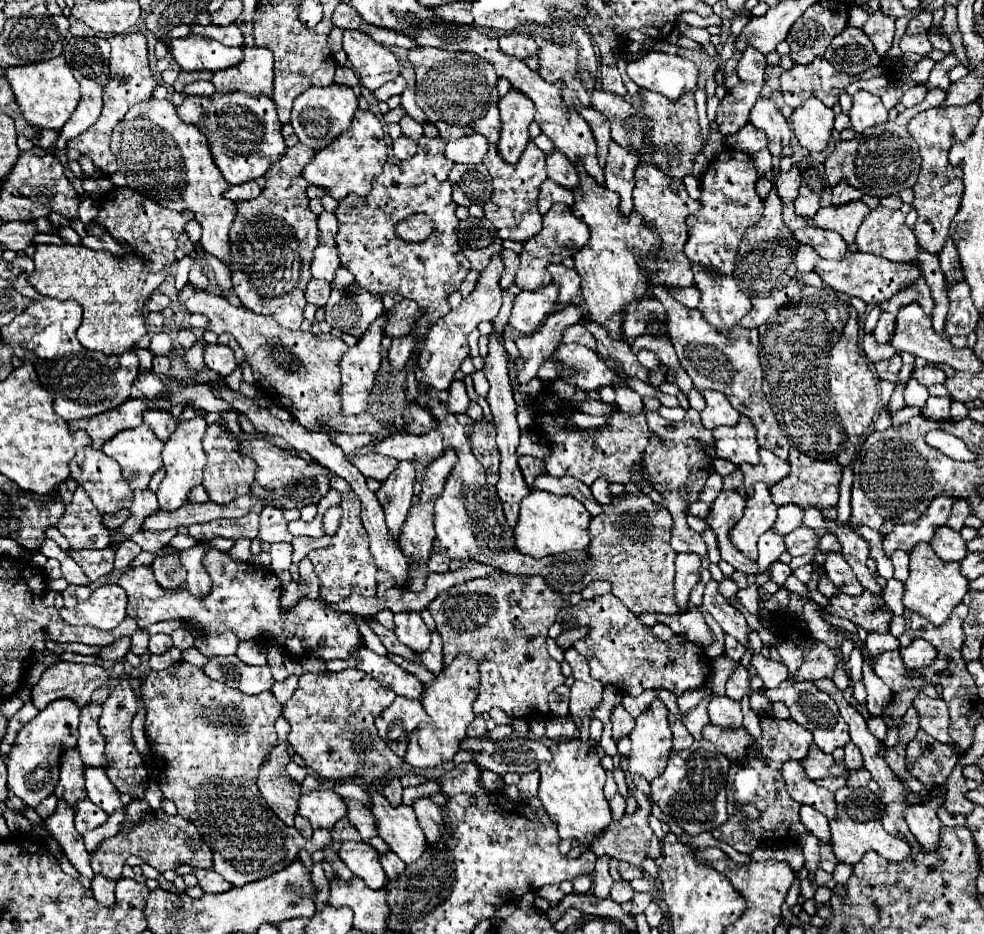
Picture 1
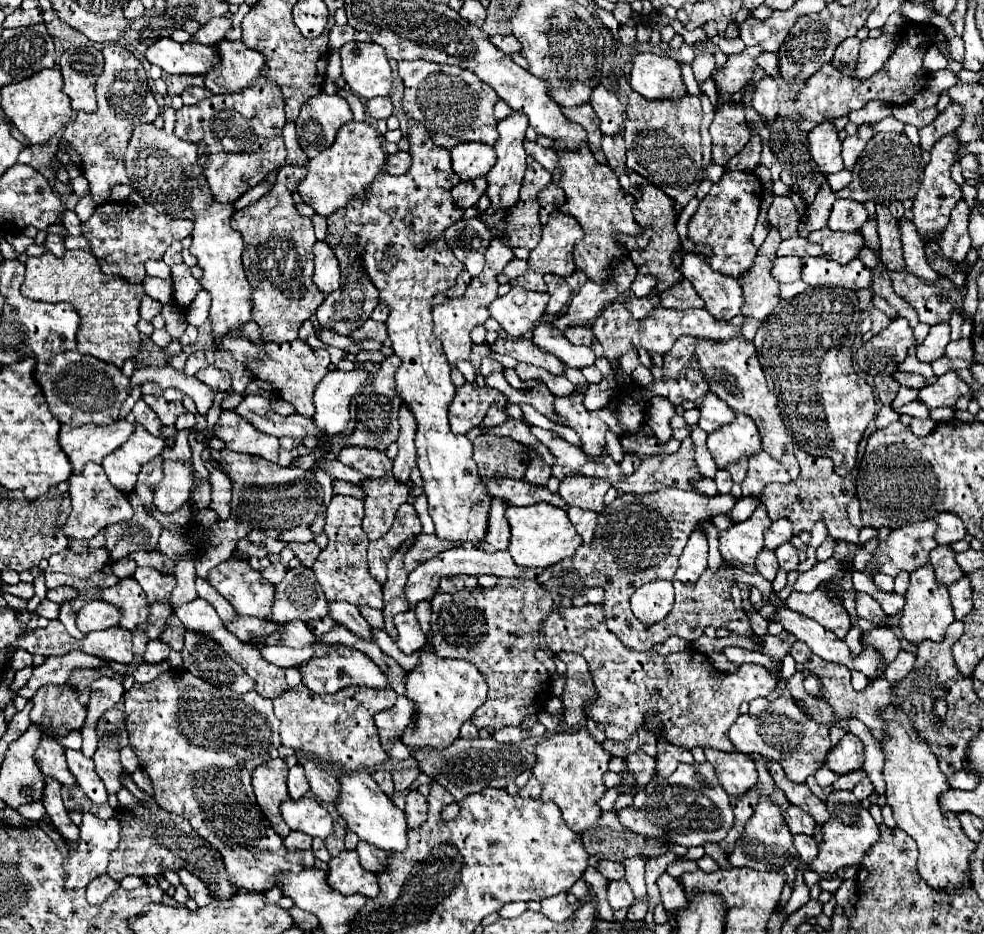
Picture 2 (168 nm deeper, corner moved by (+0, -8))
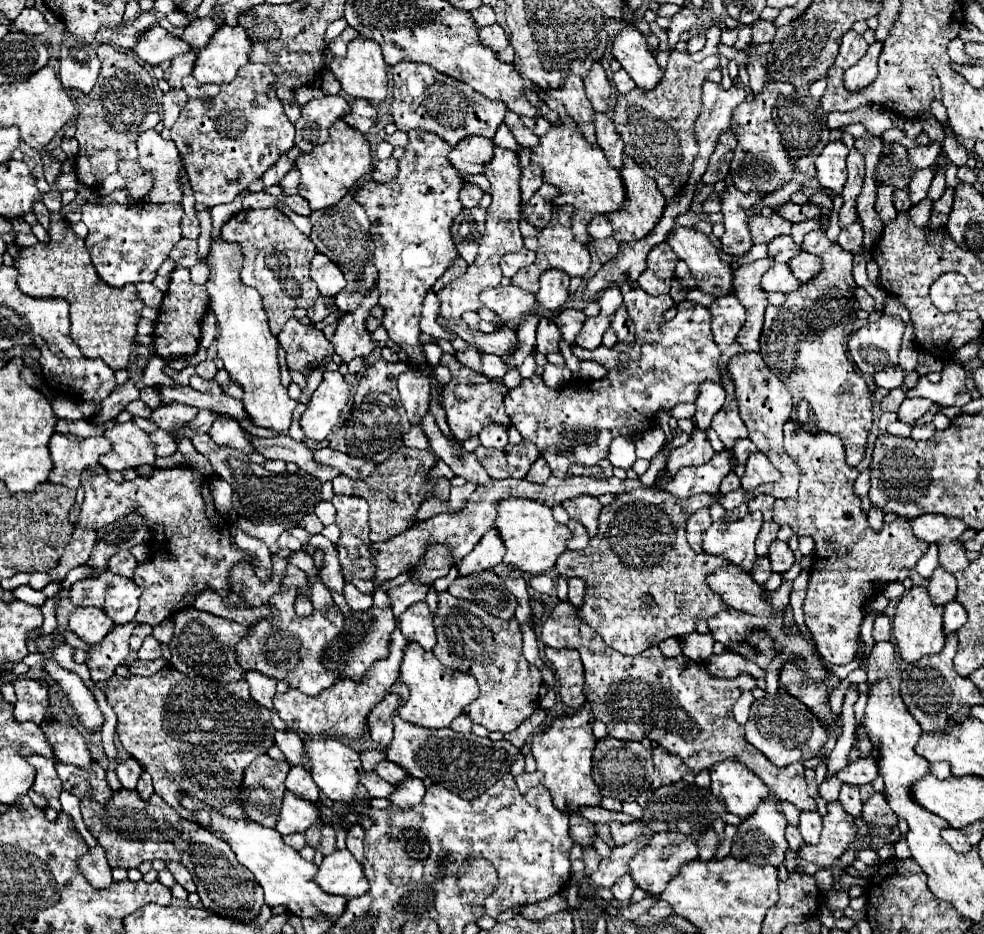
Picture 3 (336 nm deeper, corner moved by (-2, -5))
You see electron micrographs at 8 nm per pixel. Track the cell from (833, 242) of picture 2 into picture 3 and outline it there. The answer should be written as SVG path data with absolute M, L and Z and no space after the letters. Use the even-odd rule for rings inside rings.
M820 230L810 232L804 238L802 250L820 256L822 260L822 272L816 274L806 284L800 284L798 290L786 294L786 300L782 306L768 306L766 308L766 320L764 330L760 336L760 354L766 362L766 366L786 382L786 388L790 388L794 398L794 410L792 420L796 420L800 426L808 428L810 432L832 432L832 426L836 426L836 434L842 438L846 448L846 462L850 466L858 466L858 462L866 454L866 442L872 428L872 400L870 390L866 382L862 380L860 372L856 372L854 364L850 362L844 342L848 340L850 332L854 330L856 312L860 306L856 306L856 282L852 278L852 254L842 250L838 244L830 242L826 234Z

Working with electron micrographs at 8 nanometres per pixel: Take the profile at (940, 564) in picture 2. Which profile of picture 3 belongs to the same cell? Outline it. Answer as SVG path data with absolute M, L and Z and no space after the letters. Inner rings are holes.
M936 568L928 586L928 594L936 606L944 606L956 598L956 578L944 568Z

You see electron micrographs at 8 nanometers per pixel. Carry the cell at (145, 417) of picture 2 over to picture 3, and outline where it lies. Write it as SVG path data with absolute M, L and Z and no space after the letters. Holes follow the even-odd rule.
M132 400L128 406L126 406L126 410L132 414L132 416L140 416L140 418L150 418L150 414L152 414L152 410L142 402L142 400Z

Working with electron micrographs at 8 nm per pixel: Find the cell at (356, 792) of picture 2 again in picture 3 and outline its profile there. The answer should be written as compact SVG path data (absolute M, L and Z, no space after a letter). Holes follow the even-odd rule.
M302 738L302 740L304 740L304 752L310 762L310 776L316 782L316 786L336 802L352 802L362 772L358 752L338 738Z

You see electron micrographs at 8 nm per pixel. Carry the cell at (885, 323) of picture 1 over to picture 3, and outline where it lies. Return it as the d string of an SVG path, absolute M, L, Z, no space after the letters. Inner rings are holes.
M856 288L856 302L858 302L860 308L866 310L868 314L874 312L874 300L872 300L872 296L870 296L864 288Z

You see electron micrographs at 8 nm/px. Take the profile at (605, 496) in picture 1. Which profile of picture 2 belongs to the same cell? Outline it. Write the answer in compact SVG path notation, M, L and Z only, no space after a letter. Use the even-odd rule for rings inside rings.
M570 507L568 517L574 523L576 531L582 535L584 543L590 543L592 541L592 535L594 535L596 521L598 521L598 513L596 511L582 511L578 507Z

